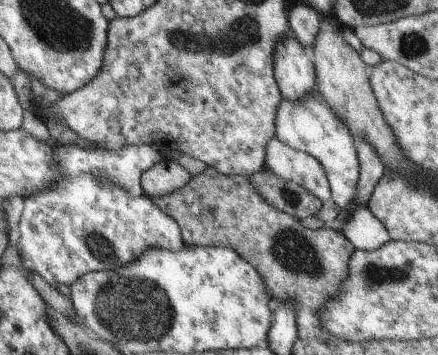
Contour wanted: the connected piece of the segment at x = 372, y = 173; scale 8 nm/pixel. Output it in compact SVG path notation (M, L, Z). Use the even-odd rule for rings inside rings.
M366 140L356 142L356 146L361 160L360 189L357 194L358 208L364 208L364 206L369 208L370 196L387 170L384 162L380 160L380 156L376 154L376 150Z

